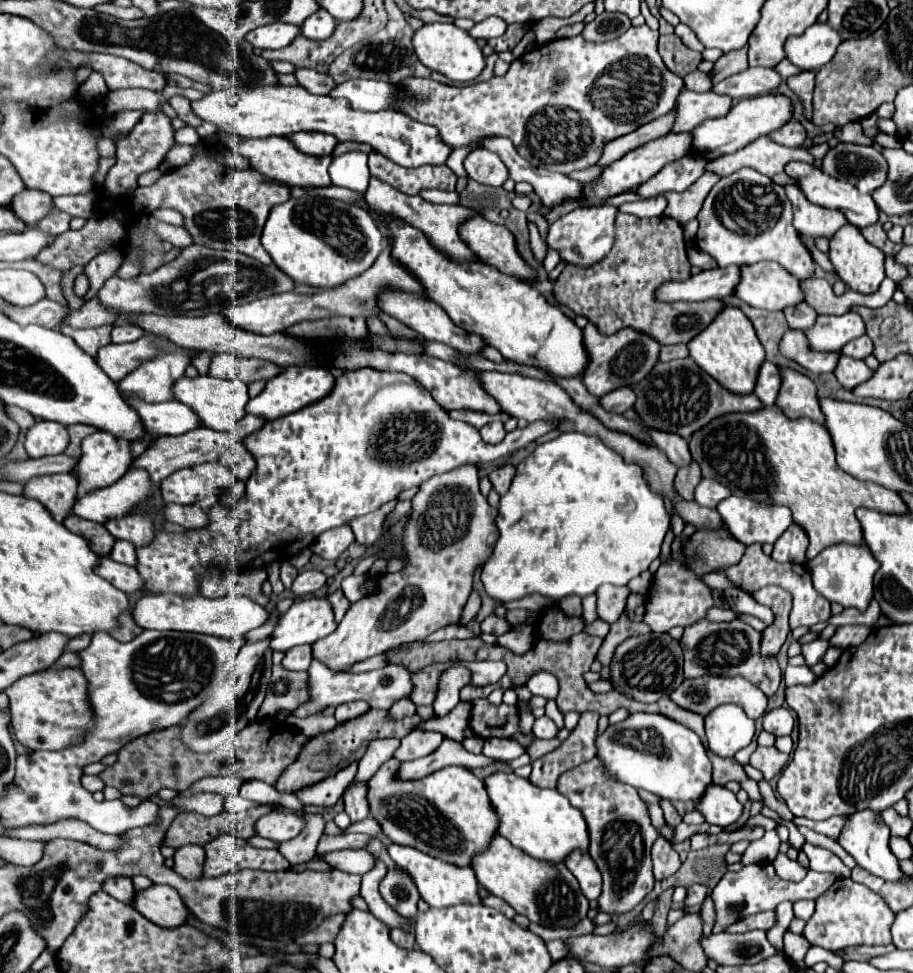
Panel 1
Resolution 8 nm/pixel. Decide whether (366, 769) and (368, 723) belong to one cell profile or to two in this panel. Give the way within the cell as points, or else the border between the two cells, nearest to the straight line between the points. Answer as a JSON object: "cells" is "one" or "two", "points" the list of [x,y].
{"cells":"two","points":[[357,763],[360,763],[360,760],[364,757],[372,740],[384,738],[401,739]]}

